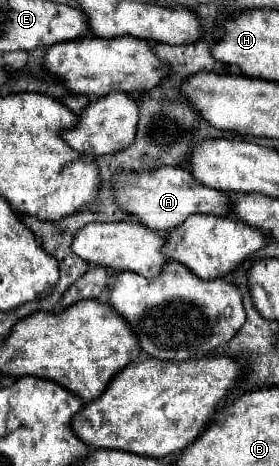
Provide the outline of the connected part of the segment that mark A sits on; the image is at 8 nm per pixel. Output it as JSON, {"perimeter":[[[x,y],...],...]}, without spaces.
{"perimeter":[[[160,167],[156,171],[122,173],[116,177],[114,185],[118,205],[132,213],[136,221],[148,225],[148,229],[158,233],[166,233],[180,227],[194,213],[206,213],[216,217],[232,215],[232,201],[228,193],[200,185],[200,181],[196,181],[192,173],[184,167]]]}

